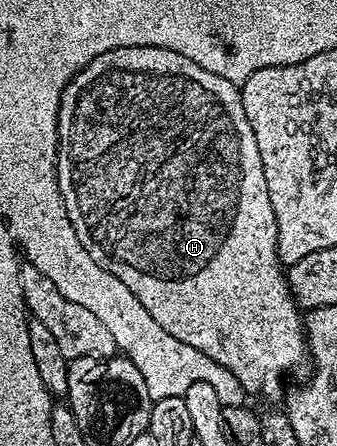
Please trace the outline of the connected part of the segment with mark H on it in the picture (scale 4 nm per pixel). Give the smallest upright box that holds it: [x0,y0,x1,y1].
[56,45,309,403]

